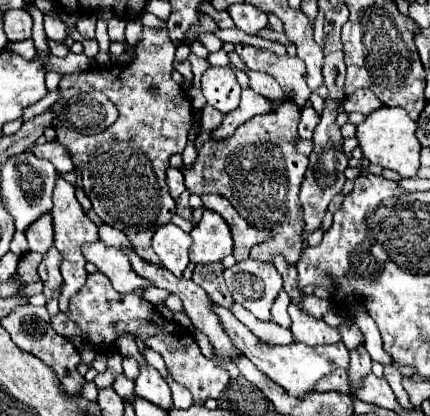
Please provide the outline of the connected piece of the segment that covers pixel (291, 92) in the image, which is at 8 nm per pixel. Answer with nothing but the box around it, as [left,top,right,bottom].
[235,44,311,108]

